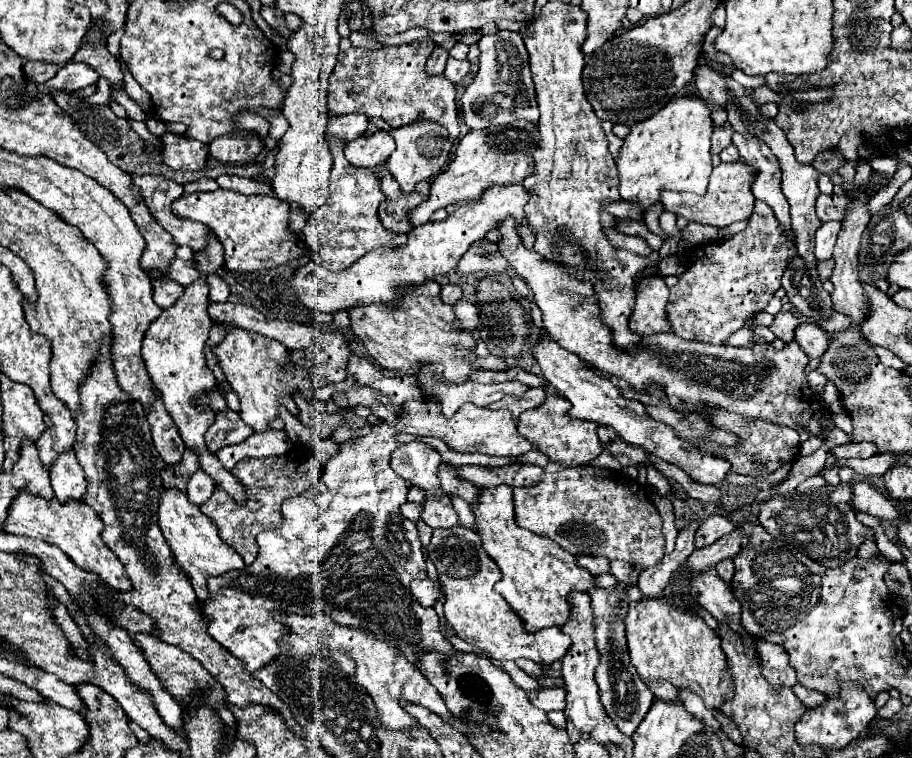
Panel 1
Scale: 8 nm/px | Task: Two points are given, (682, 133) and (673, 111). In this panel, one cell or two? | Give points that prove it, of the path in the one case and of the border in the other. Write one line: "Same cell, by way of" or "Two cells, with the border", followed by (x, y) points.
Same cell, by way of (684, 121)

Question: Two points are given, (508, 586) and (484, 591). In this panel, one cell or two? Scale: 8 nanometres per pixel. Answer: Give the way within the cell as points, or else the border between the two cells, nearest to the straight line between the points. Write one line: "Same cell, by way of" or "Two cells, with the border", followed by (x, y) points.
Two cells, with the border (485, 551), (496, 562), (501, 572), (501, 580), (494, 586), (494, 590), (504, 597), (509, 607), (518, 615), (522, 624)

